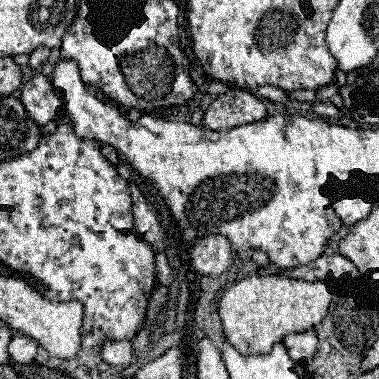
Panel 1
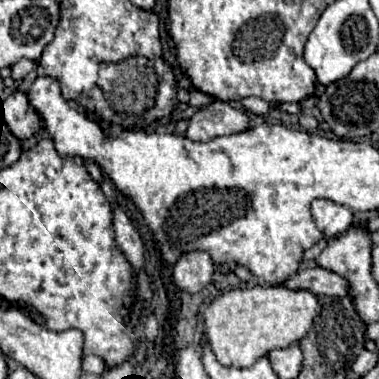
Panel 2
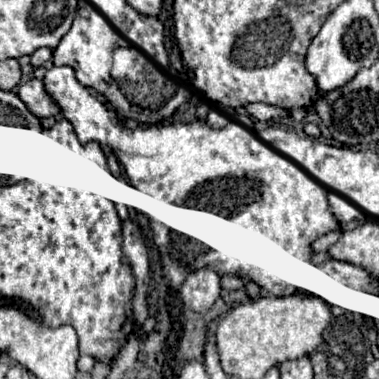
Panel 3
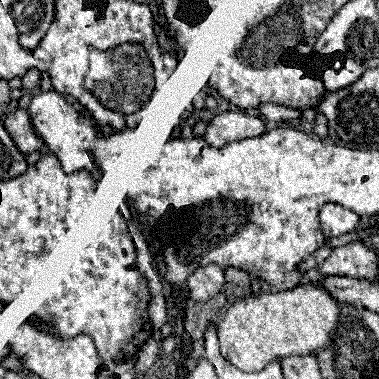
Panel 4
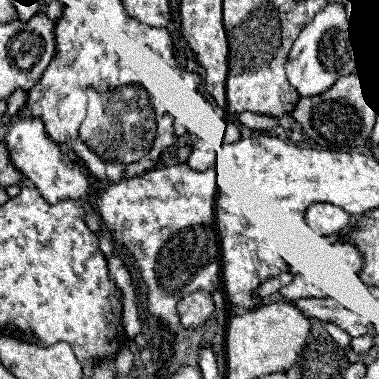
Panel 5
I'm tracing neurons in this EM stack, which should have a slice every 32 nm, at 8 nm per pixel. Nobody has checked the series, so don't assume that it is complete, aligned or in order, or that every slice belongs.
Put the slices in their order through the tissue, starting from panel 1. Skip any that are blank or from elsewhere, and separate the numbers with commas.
1, 2, 3, 4, 5

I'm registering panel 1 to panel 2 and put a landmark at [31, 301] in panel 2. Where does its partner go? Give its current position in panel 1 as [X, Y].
[35, 271]

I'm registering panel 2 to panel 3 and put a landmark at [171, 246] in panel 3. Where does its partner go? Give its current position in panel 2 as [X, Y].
[163, 234]

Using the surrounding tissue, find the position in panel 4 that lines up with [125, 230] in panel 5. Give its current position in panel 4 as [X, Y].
[143, 200]

